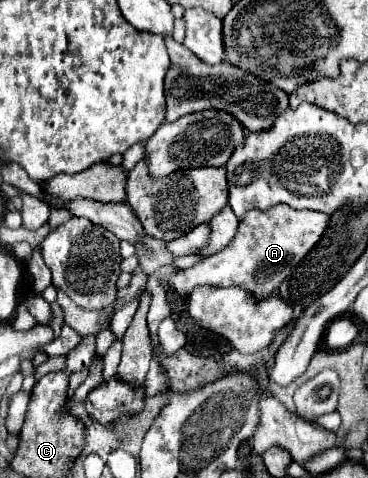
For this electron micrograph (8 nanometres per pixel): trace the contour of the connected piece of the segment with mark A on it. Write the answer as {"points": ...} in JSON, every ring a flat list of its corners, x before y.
{"points":[[277,204,269,210,247,212,239,222,235,238,221,252,207,256,203,262,187,268,171,278,165,284,171,284,181,296,191,292,197,284,209,286,245,286,259,298,271,296,279,284,289,276,289,272,301,262,301,258,315,246,321,238,329,216,313,210,295,210,287,204]]}

